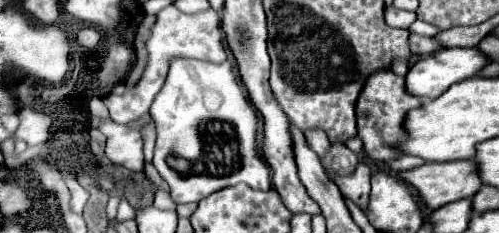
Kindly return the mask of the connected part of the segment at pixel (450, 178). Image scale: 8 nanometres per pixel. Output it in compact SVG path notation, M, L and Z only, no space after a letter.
M474 160L430 162L430 164L424 164L420 168L406 170L400 176L402 176L402 180L412 184L420 192L420 196L426 202L426 206L432 208L432 210L438 210L440 206L456 202L456 200L462 200L462 198L472 198L480 190L480 186L482 186L482 178L478 174L478 164Z

